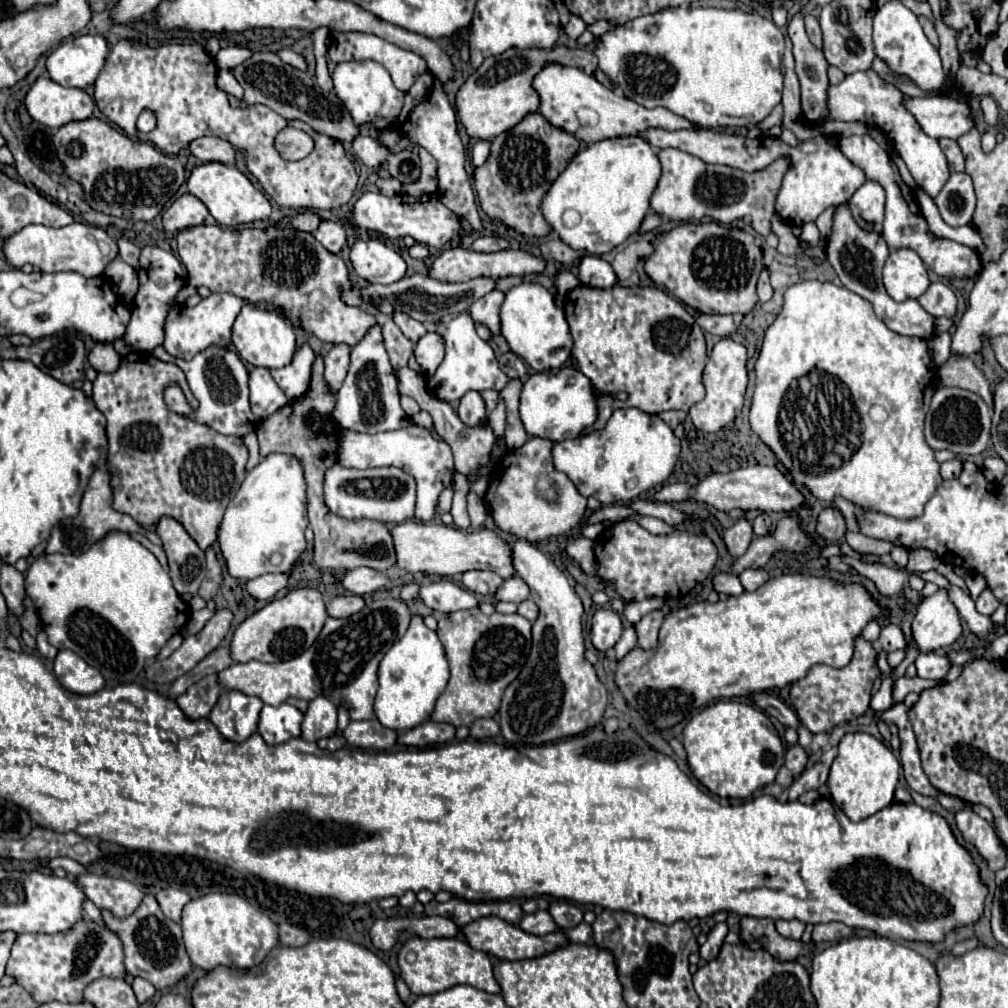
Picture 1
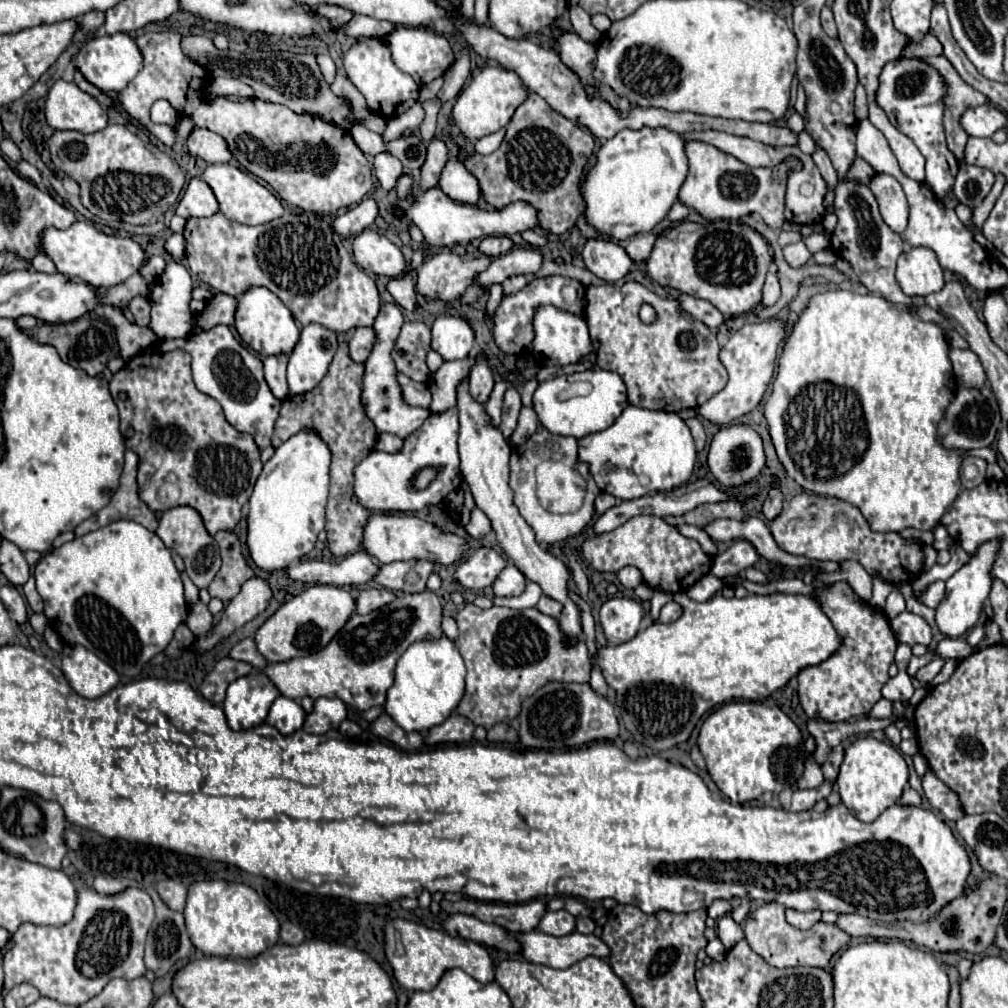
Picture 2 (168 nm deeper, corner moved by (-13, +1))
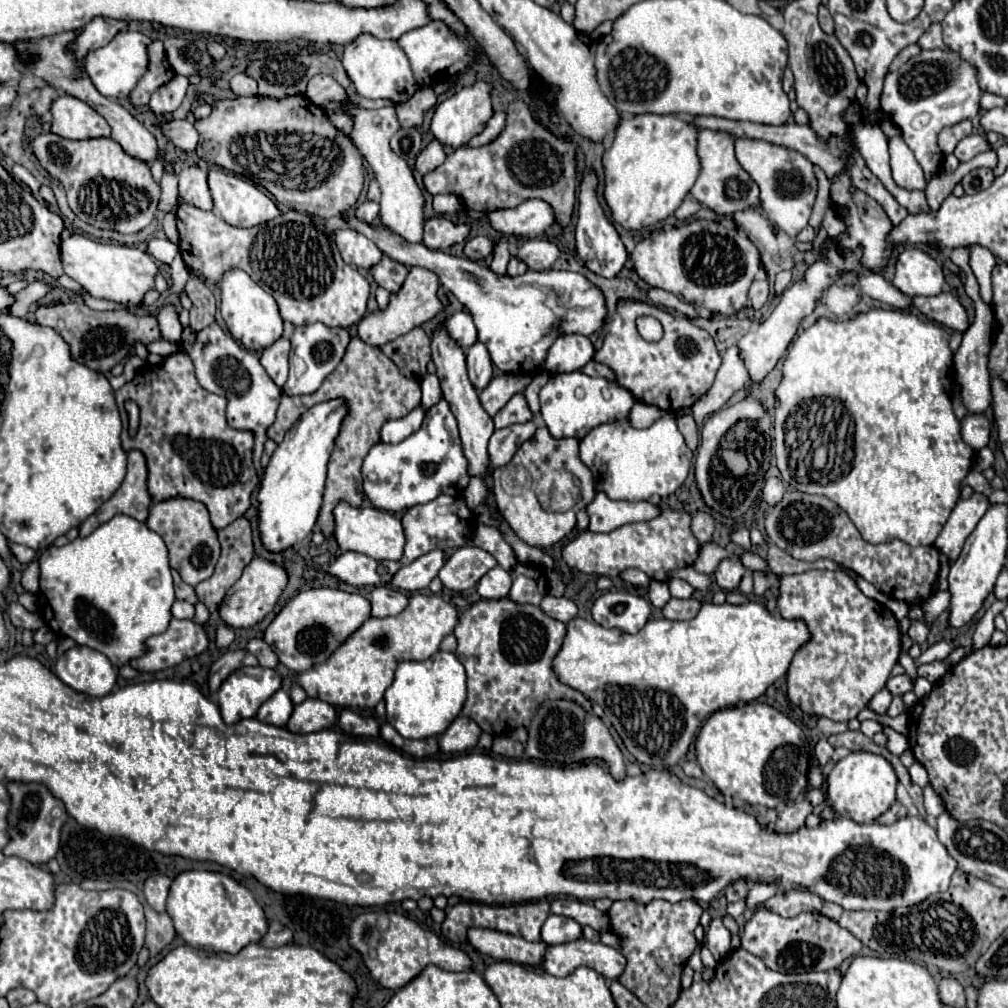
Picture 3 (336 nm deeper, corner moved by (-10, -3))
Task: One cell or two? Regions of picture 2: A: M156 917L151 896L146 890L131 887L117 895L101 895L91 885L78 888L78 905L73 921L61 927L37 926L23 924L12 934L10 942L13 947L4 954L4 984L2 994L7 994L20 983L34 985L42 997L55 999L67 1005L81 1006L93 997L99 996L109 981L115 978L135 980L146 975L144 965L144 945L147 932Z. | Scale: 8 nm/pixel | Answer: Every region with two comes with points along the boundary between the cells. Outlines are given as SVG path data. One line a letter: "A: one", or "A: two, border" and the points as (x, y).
A: one

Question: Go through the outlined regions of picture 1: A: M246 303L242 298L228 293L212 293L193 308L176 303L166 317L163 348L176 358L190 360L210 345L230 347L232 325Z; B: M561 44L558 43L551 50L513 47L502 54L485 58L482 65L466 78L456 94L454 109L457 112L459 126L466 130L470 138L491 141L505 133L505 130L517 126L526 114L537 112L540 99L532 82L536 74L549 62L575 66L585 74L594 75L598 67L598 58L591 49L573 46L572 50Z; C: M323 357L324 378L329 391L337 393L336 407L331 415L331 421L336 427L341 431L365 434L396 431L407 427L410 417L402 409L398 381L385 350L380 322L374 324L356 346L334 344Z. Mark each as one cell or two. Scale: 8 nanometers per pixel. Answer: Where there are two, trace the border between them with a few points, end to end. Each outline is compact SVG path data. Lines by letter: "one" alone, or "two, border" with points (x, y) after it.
A: one
B: one
C: two, border (351, 347), (347, 371), (337, 392)

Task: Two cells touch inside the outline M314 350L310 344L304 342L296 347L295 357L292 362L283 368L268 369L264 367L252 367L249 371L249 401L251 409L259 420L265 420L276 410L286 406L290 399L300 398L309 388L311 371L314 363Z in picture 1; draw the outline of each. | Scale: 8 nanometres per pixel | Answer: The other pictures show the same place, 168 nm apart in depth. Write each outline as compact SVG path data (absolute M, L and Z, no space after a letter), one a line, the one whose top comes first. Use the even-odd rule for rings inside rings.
M304 342L296 347L292 362L283 368L271 369L272 378L284 391L288 399L300 398L309 388L311 371L314 363L314 350Z
M252 367L249 371L249 401L252 411L262 421L286 406L290 399L272 378L271 369Z

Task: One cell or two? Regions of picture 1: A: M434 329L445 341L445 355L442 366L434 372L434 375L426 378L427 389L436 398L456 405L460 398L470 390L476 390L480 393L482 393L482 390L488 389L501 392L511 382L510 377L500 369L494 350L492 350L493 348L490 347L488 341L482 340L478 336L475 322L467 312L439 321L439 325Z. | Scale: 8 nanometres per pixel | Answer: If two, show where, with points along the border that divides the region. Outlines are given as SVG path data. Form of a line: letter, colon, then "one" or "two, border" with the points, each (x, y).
A: one

